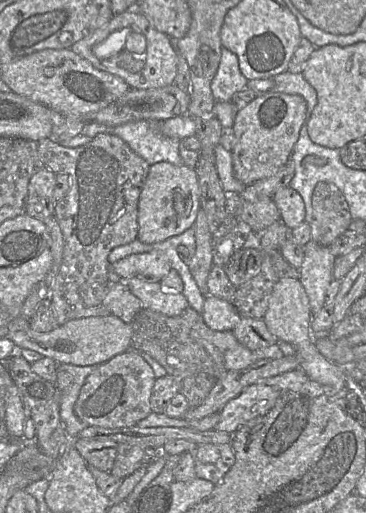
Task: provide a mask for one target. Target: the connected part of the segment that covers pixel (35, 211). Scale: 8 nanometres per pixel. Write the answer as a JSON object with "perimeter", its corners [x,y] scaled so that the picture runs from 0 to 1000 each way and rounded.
{"perimeter":[[[120,326],[85,345],[66,404],[71,417],[117,433],[148,419],[153,398],[148,386],[150,341],[137,329]]]}

